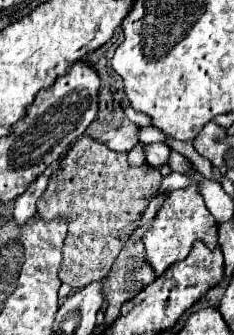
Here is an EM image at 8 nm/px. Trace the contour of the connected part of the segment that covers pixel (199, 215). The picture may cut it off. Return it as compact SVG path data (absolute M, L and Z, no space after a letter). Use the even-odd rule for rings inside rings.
M191 184L183 190L173 190L169 194L167 202L161 206L161 210L155 216L155 224L143 236L143 242L147 248L147 260L151 260L155 274L161 276L173 262L185 260L195 240L205 242L207 246L215 246L217 244L217 222L213 214L209 212L203 196L199 194L197 184Z

